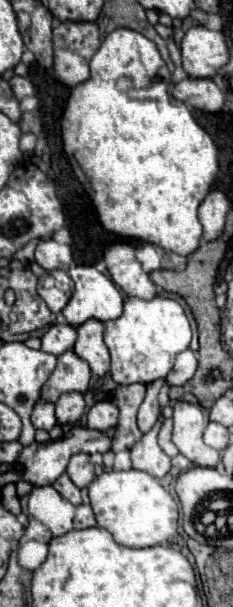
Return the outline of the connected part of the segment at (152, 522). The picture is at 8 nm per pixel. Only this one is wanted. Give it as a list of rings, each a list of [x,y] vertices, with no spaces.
[[[142,470],[102,472],[88,486],[88,494],[98,526],[108,530],[122,546],[148,548],[158,544],[170,544],[178,530],[178,506],[174,498],[160,486],[154,476]]]

